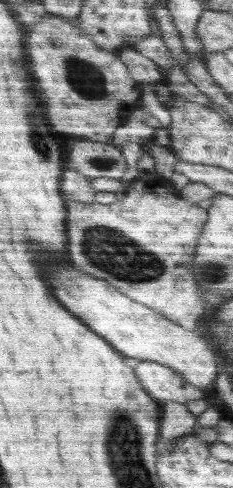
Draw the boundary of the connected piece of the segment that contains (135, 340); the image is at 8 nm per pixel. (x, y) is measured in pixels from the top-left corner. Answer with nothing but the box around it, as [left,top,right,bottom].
[47,262,217,390]

